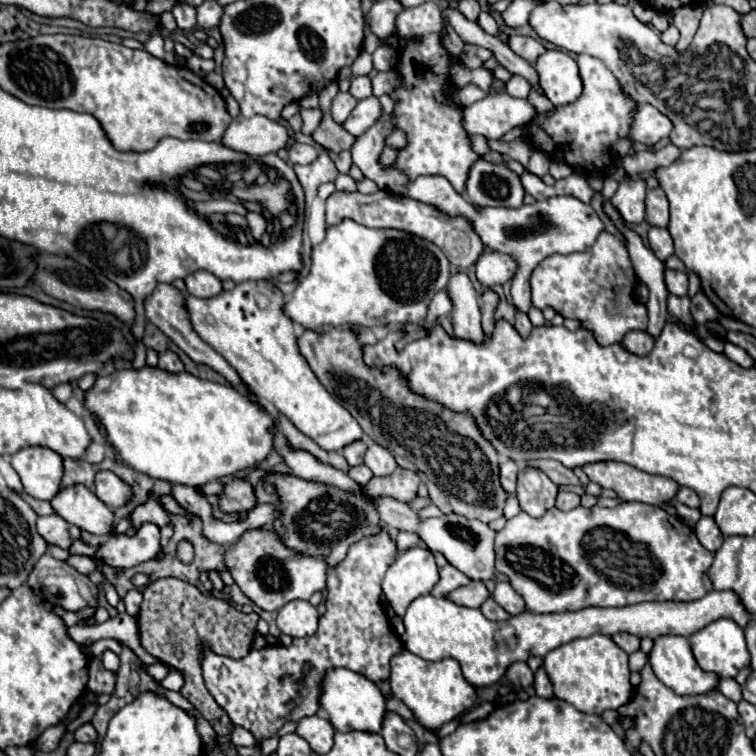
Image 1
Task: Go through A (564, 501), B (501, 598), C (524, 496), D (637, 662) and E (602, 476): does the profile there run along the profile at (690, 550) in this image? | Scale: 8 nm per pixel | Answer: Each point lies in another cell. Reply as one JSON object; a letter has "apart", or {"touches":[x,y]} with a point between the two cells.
{"A":{"touches":[566,510]},"B":{"touches":[516,591]},"C":{"touches":[537,517]},"D":"apart","E":{"touches":[643,502]}}

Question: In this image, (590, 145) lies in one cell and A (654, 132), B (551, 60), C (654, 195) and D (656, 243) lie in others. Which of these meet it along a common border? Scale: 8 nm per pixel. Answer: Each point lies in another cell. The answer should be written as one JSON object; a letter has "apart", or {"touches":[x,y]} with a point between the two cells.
{"A":{"touches":[632,120]},"B":{"touches":[581,84]},"C":"apart","D":"apart"}

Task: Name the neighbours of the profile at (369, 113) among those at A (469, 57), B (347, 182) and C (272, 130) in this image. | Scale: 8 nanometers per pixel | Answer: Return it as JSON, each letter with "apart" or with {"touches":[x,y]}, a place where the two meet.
{"A":"apart","B":"apart","C":"apart"}

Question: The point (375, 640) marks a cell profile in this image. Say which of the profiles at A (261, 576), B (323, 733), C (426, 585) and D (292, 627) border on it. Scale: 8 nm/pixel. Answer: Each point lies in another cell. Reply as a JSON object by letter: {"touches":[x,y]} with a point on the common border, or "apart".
{"A":{"touches":[326,582]},"B":{"touches":[308,716]},"C":{"touches":[385,573]},"D":{"touches":[312,634]}}

